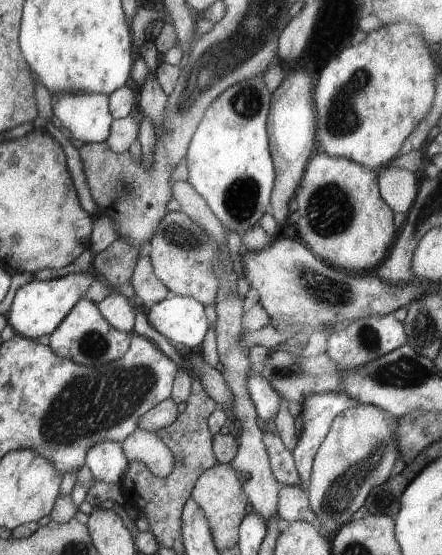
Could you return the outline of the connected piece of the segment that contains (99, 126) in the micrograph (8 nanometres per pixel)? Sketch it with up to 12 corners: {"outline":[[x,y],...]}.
{"outline":[[55,93],[72,139],[102,143],[114,118],[105,93]]}

